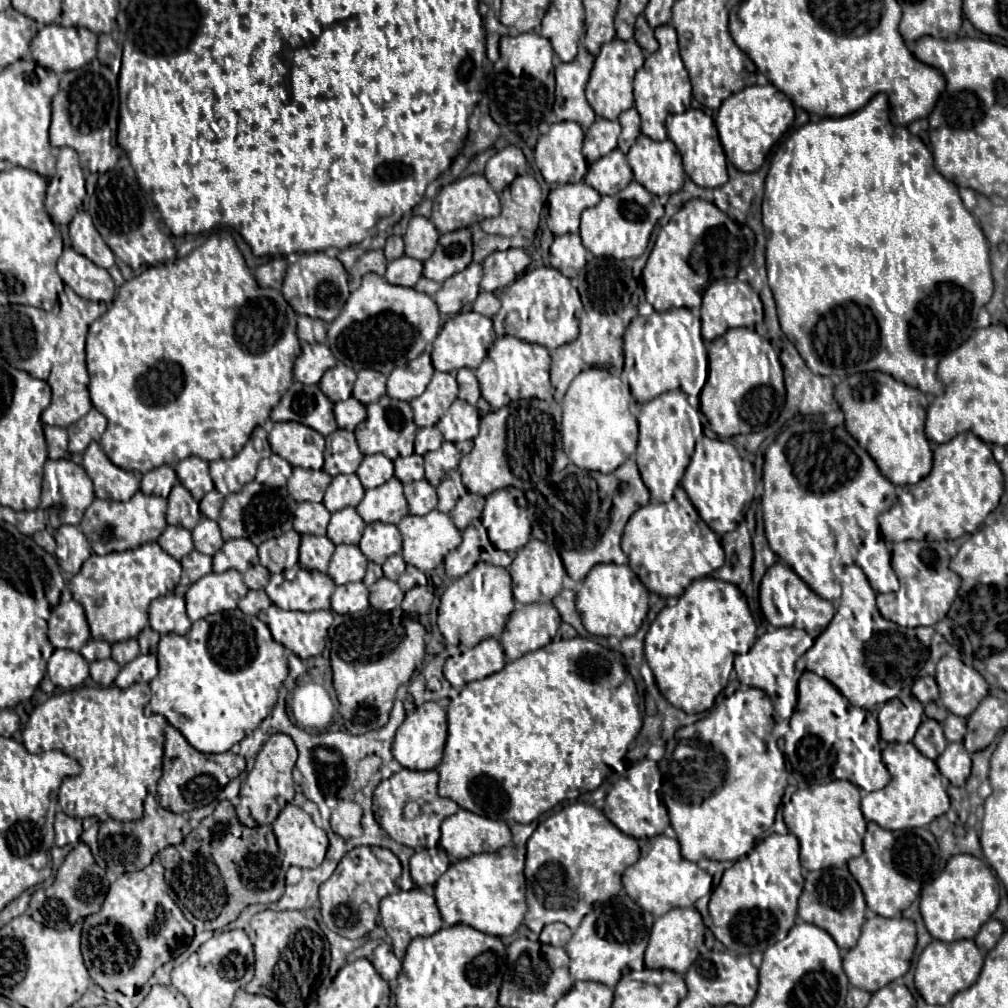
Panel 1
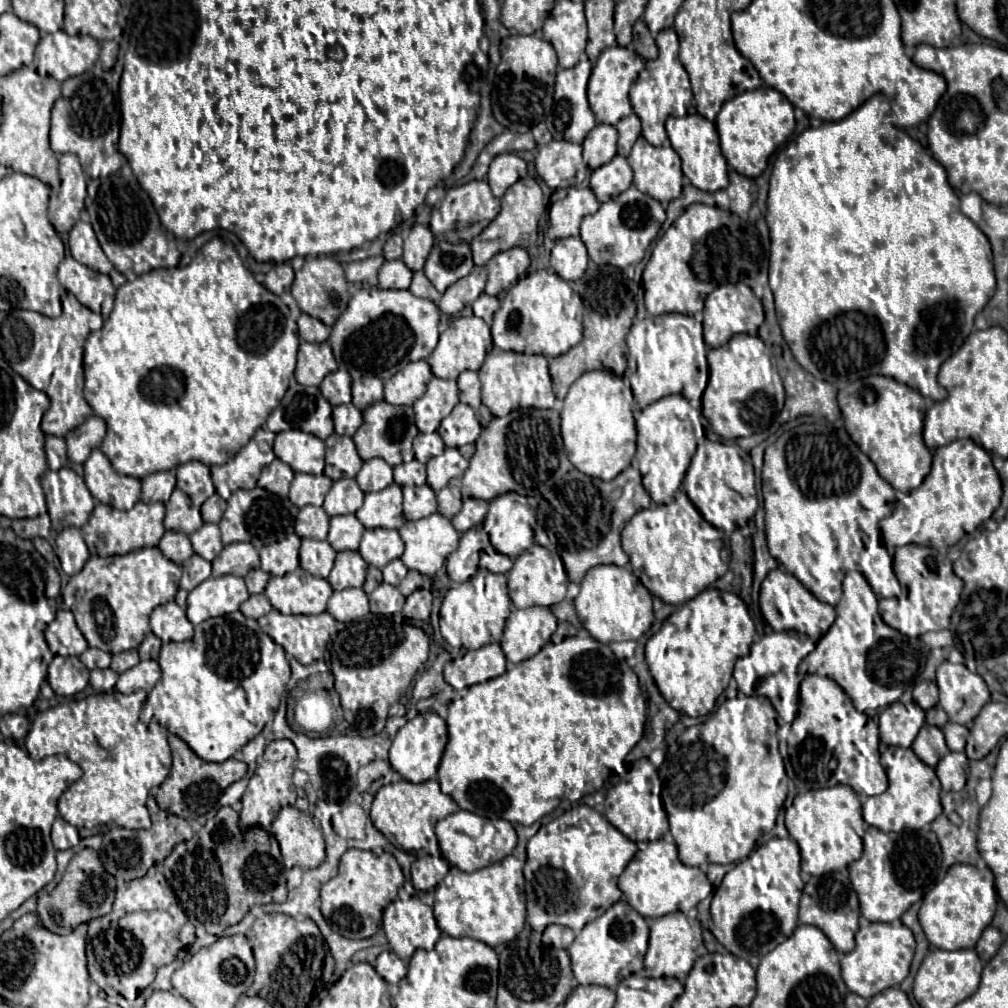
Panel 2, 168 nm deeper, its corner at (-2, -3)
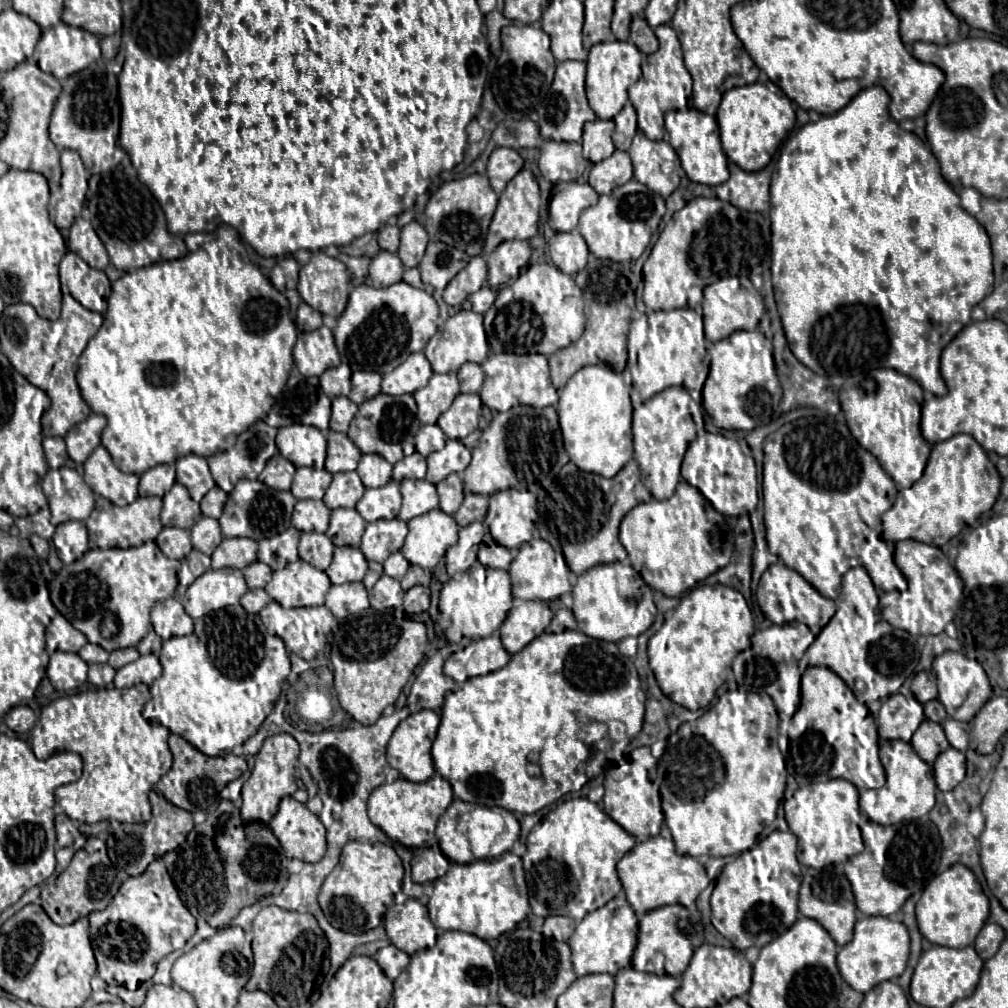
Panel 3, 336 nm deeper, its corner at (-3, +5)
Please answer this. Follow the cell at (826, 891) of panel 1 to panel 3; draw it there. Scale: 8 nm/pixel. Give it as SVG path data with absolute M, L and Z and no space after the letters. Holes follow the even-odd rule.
M823 867L823 869L807 869L807 875L801 881L799 889L799 911L815 919L827 933L831 933L831 939L843 947L847 941L851 941L851 933L855 927L855 899L851 893L851 885L843 873L839 873L835 867Z

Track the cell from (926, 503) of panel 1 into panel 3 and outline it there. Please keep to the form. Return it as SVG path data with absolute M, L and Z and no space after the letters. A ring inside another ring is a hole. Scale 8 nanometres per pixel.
M955 435L947 441L941 441L933 447L923 477L910 488L901 490L892 508L881 517L883 539L887 543L915 539L927 545L943 547L947 541L956 537L963 527L974 525L981 513L993 507L999 495L999 487L1001 487L1001 477L995 465L989 461L983 447L971 435Z

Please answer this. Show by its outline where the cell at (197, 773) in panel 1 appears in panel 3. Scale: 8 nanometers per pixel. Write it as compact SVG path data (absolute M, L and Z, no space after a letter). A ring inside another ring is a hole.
M179 735L169 737L169 747L173 753L173 765L171 765L169 773L165 773L159 779L157 793L161 793L169 803L173 803L189 813L207 811L207 809L215 807L223 787L247 771L247 763L243 757L237 757L233 753L229 753L225 757L207 757Z

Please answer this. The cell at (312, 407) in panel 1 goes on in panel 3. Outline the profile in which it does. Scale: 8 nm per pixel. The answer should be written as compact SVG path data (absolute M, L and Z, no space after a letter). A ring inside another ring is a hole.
M297 369L291 371L291 377L271 407L265 423L271 427L285 427L293 423L313 425L321 431L329 429L331 399L319 389L317 377L303 377Z

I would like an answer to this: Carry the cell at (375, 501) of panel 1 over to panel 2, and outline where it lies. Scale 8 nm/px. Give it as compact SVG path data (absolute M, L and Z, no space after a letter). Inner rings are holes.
M392 483L378 493L366 493L364 505L358 509L356 517L368 529L400 529L406 521L402 511L402 489L396 483Z

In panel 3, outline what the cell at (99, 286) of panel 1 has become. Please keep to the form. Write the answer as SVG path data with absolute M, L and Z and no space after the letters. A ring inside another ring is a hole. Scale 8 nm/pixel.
M69 251L59 265L59 273L67 281L71 295L83 307L97 313L107 311L107 297L111 293L111 283L103 271L89 267L79 255Z

